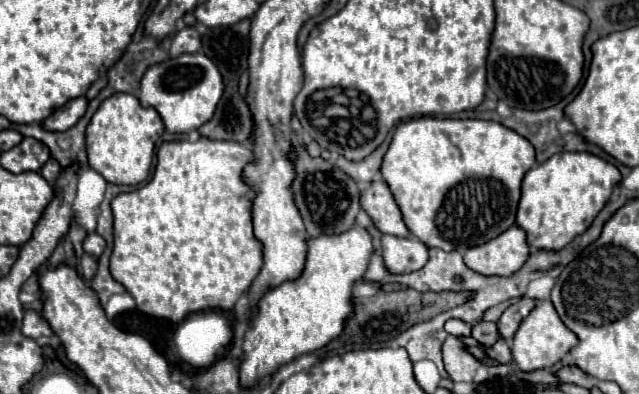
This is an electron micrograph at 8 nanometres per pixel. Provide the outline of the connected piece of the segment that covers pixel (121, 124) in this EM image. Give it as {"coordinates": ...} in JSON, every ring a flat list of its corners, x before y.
{"coordinates":[[114,94,106,98,86,128,88,166,110,184,136,186,150,174,154,144,164,134,164,124,156,110,144,108,134,94]]}

